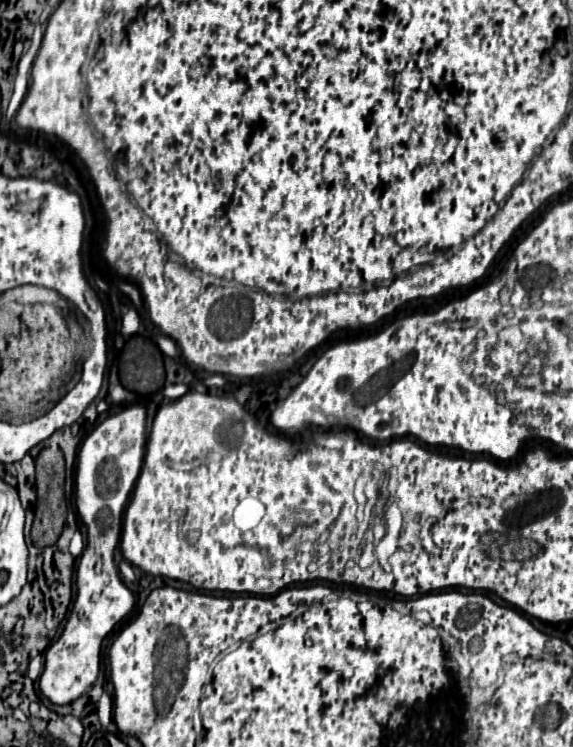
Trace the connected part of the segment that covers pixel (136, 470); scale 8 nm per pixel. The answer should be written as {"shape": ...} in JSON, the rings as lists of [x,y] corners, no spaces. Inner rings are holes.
{"shape":[[[140,405],[122,409],[92,429],[78,451],[76,509],[88,529],[88,545],[76,569],[76,601],[64,631],[46,651],[40,691],[54,705],[68,705],[82,697],[96,681],[100,669],[100,645],[112,627],[134,607],[134,595],[118,577],[114,549],[120,541],[122,513],[140,475],[146,447],[146,411]]]}

